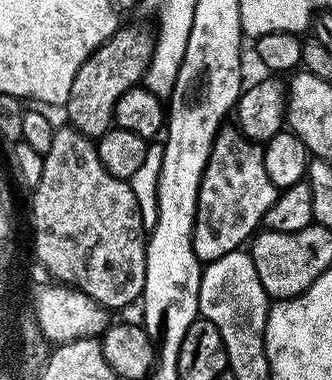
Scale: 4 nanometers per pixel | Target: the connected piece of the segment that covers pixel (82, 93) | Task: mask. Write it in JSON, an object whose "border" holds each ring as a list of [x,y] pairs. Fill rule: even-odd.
{"border":[[[142,24],[119,26],[89,58],[76,70],[76,79],[72,82],[72,90],[68,94],[64,111],[69,127],[80,130],[80,134],[97,138],[106,133],[109,128],[115,127],[114,111],[116,102],[130,88],[139,87],[143,83],[146,67],[154,53],[153,27],[145,28]]]}

